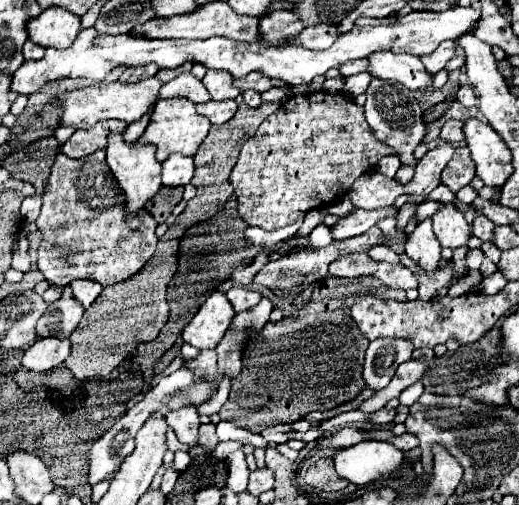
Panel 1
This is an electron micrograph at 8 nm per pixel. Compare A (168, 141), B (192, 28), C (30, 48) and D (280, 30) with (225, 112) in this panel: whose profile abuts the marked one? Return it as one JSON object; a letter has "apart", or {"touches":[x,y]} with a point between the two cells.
{"A":{"touches":[203,115]},"B":"apart","C":"apart","D":"apart"}

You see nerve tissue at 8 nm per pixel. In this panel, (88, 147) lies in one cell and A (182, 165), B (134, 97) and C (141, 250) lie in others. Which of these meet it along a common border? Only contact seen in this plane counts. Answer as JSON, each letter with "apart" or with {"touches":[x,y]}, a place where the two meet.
{"A":"apart","B":{"touches":[101,120]},"C":{"touches":[83,156]}}

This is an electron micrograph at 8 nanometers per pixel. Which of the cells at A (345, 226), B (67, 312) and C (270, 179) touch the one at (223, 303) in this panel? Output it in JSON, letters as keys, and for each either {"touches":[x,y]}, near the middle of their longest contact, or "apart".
{"A":"apart","B":"apart","C":"apart"}

